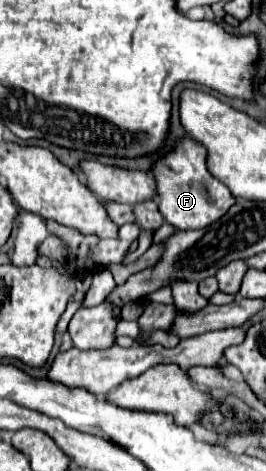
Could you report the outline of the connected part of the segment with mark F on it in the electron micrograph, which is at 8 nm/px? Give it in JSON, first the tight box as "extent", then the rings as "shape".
{"extent":[154,138,236,230],"shape":[[[184,138],[174,152],[154,164],[154,176],[158,182],[158,208],[164,214],[166,222],[176,230],[196,230],[206,228],[212,222],[220,220],[230,206],[236,202],[226,184],[208,172],[206,166],[206,148],[196,144],[192,138]]]}

